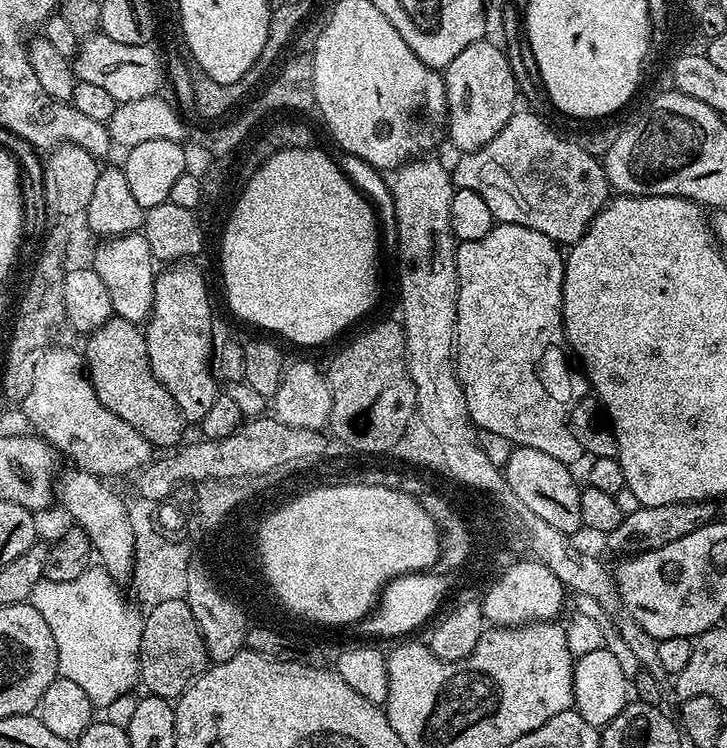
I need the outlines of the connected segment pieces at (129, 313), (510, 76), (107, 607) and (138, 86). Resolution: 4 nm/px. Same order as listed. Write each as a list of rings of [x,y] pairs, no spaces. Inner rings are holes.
[[[135,231],[105,239],[101,244],[104,245],[97,250],[96,257],[90,260],[90,267],[96,271],[98,278],[102,278],[102,282],[106,282],[113,313],[134,325],[147,321],[152,313],[154,282],[158,275],[157,269],[152,269],[154,261],[150,242],[146,242],[146,238],[139,231]]]
[[[485,38],[466,46],[442,72],[448,103],[446,136],[460,154],[484,148],[510,122],[518,108],[518,91],[508,53],[490,40]]]
[[[88,568],[80,577],[70,582],[54,582],[43,578],[38,581],[32,591],[32,599],[30,603],[38,610],[38,614],[42,614],[42,618],[46,618],[46,626],[50,626],[50,634],[54,634],[54,646],[58,650],[58,666],[60,667],[59,675],[63,679],[70,682],[78,682],[78,686],[82,686],[82,690],[86,690],[86,694],[90,698],[90,702],[100,710],[107,708],[108,704],[114,702],[116,698],[131,693],[134,686],[140,684],[140,629],[141,625],[138,620],[132,617],[132,612],[128,609],[128,604],[124,601],[124,596],[120,593],[121,586],[111,574],[102,568]]]
[[[103,34],[90,36],[79,41],[72,69],[77,80],[103,86],[117,104],[134,102],[138,98],[155,96],[160,89],[160,56],[152,44],[126,46],[126,42],[114,42]]]

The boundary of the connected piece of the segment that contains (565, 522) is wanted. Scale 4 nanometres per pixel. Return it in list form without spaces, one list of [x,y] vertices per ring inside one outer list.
[[[513,447],[508,464],[502,469],[508,489],[512,491],[538,518],[542,518],[550,526],[565,534],[581,531],[582,506],[580,505],[581,489],[576,488],[576,480],[571,476],[569,465],[550,458],[550,454],[542,454],[542,450]]]

